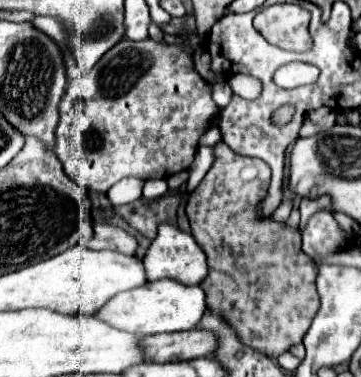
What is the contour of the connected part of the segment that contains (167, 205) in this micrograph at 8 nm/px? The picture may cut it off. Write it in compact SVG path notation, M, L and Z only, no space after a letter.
M165 193L163 197L155 201L143 201L137 199L127 205L113 207L113 213L119 215L125 223L129 223L133 229L137 229L147 239L153 239L157 235L157 227L163 223L177 223L175 211L179 203L183 201L183 193Z

